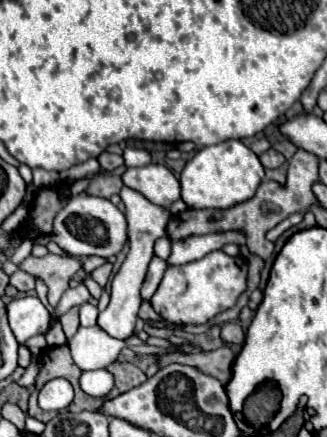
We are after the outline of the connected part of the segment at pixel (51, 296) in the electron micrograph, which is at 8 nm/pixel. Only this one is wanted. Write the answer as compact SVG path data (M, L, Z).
M48 253L44 257L30 255L20 265L20 269L28 271L30 275L44 279L44 283L48 285L48 303L52 307L58 305L62 293L68 289L70 277L80 267L82 267L80 259L76 259L72 255L54 255L54 253Z

